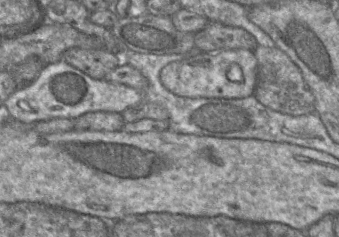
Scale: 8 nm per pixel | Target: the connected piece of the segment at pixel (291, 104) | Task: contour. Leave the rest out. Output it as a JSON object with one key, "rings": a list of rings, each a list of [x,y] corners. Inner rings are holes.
{"rings":[[[258,45],[253,51],[258,61],[258,77],[255,98],[264,106],[292,116],[315,112],[315,98],[305,83],[300,69],[279,48]]]}

